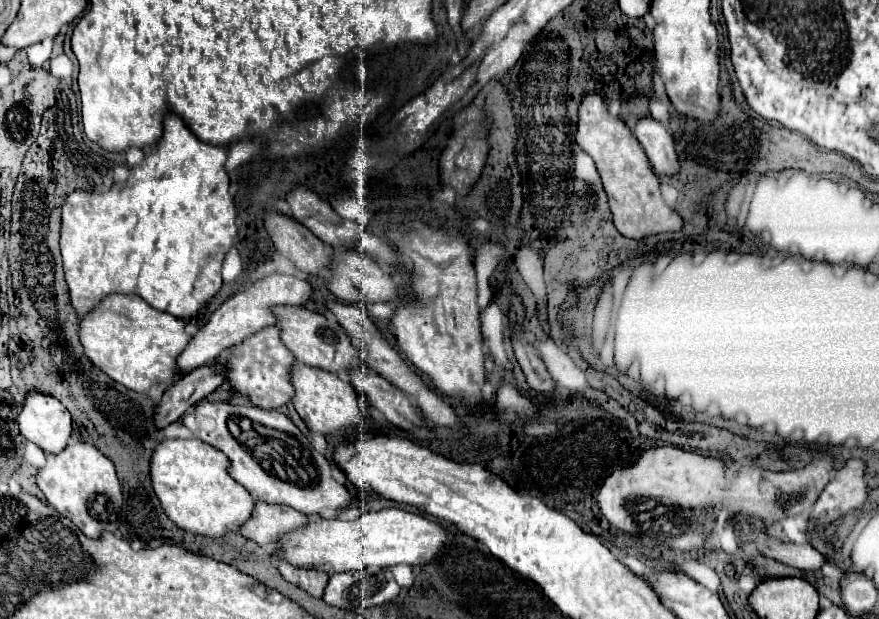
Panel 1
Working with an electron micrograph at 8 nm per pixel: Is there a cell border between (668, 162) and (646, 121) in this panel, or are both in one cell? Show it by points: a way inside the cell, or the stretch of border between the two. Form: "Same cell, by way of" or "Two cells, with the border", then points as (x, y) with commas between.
Same cell, by way of (666, 163)

